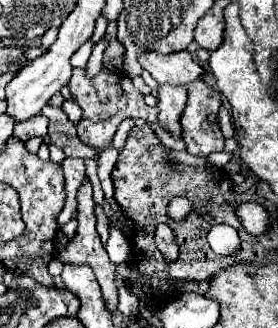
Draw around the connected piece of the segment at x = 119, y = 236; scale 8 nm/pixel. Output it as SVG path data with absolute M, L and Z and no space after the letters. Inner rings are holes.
M107 225L107 227L109 227L109 241L107 241L105 249L113 263L121 263L123 257L129 255L129 243L119 229L115 229L113 225Z

